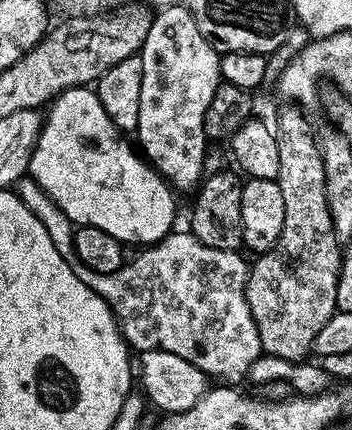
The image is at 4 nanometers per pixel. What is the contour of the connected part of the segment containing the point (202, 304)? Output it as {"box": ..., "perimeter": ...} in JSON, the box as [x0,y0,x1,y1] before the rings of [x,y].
{"box":[16,177,263,385],"perimeter":[[[23,177],[16,184],[16,194],[22,198],[24,205],[32,209],[34,216],[48,229],[48,237],[52,237],[52,245],[70,263],[71,269],[91,287],[108,304],[118,320],[118,329],[122,338],[135,352],[148,350],[164,350],[176,353],[196,365],[197,369],[214,381],[226,385],[241,384],[247,378],[249,367],[257,358],[263,355],[260,333],[256,329],[256,321],[252,309],[246,300],[246,280],[250,276],[250,267],[245,254],[228,249],[212,249],[212,245],[204,245],[204,241],[191,235],[189,230],[175,229],[158,243],[149,244],[138,256],[131,258],[116,273],[96,273],[84,265],[74,252],[75,224],[56,206],[51,199],[36,185],[34,180]]]}

